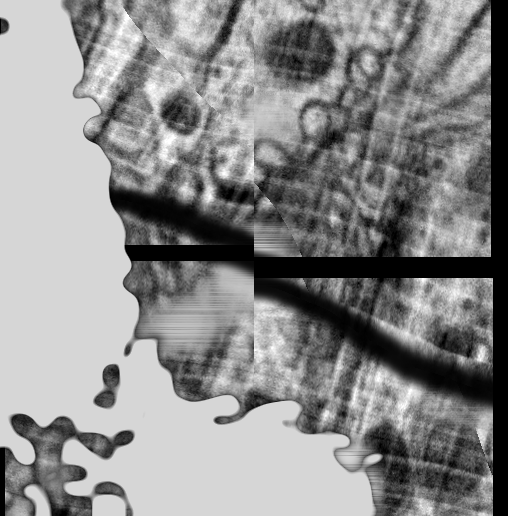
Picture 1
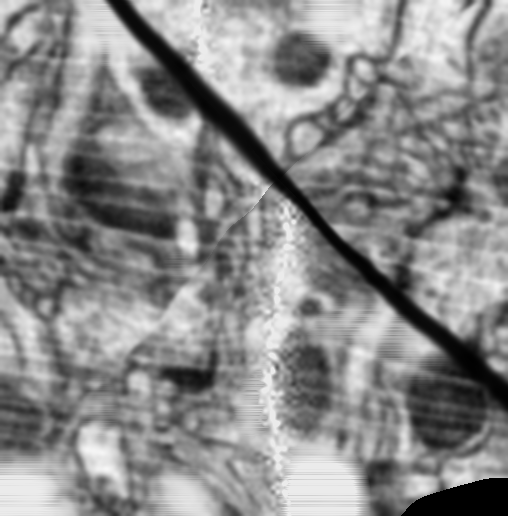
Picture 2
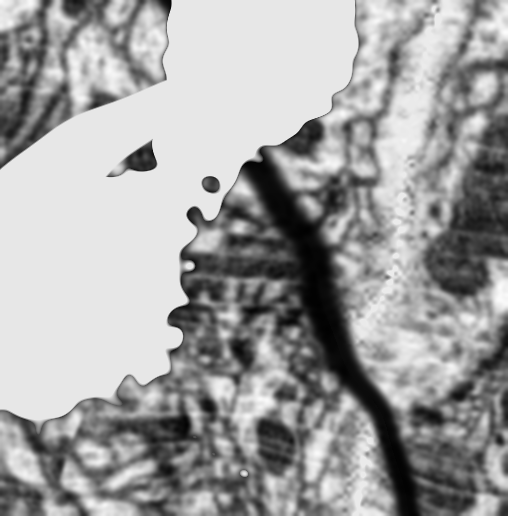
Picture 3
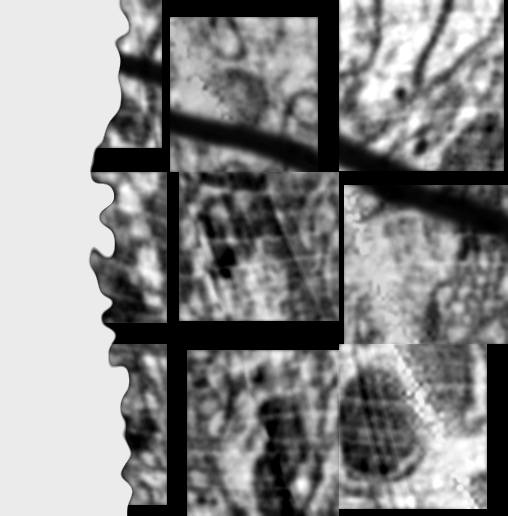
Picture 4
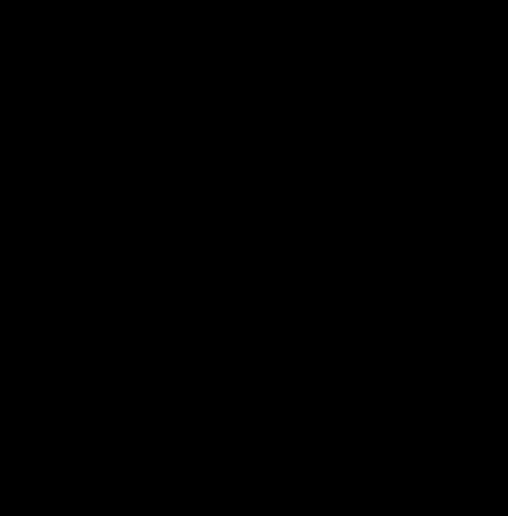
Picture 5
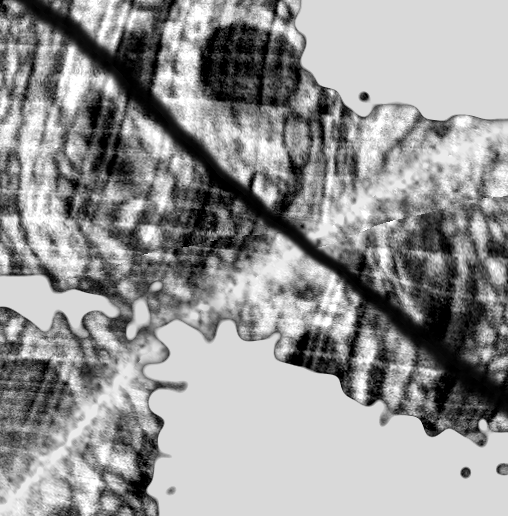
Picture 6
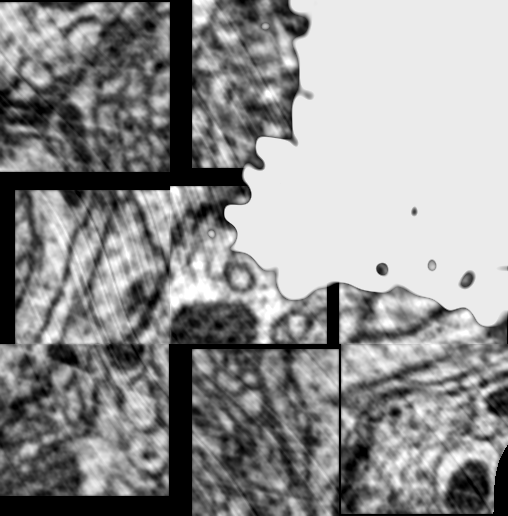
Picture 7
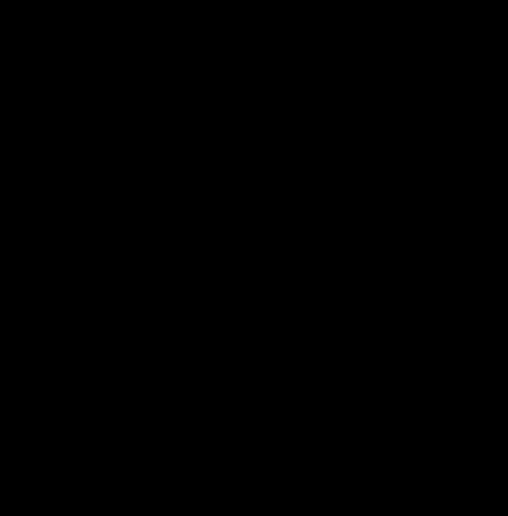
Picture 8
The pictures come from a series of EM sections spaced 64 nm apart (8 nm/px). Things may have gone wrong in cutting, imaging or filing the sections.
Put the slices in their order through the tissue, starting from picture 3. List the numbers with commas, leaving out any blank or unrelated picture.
3, 2, 4, 1, 7, 6

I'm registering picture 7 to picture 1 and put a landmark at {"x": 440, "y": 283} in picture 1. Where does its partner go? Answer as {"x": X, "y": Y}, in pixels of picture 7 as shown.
{"x": 396, "y": 482}

